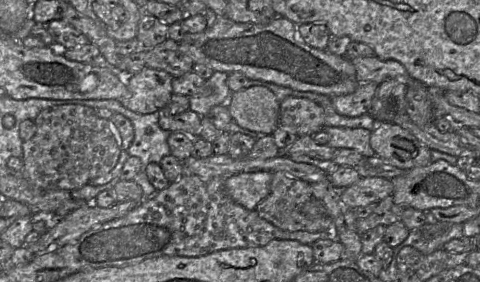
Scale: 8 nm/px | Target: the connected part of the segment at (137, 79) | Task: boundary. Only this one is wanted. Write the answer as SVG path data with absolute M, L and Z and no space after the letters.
M144 67L141 71L124 77L127 94L119 102L125 108L139 114L151 114L169 104L173 94L173 77L167 72Z

